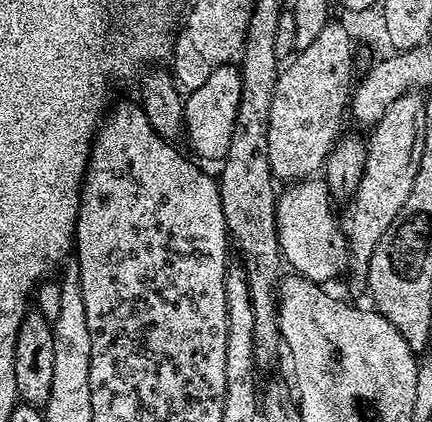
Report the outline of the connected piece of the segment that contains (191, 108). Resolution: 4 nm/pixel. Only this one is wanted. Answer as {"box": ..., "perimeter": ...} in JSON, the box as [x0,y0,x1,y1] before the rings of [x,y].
{"box":[182,64,242,164],"perimeter":[[[232,64],[218,67],[210,73],[201,87],[194,88],[183,99],[182,134],[184,138],[188,137],[193,150],[191,153],[197,159],[205,158],[208,162],[220,164],[223,163],[226,152],[230,152],[230,138],[234,136],[234,122],[238,116],[238,104],[242,96],[242,74],[234,67]]]}

